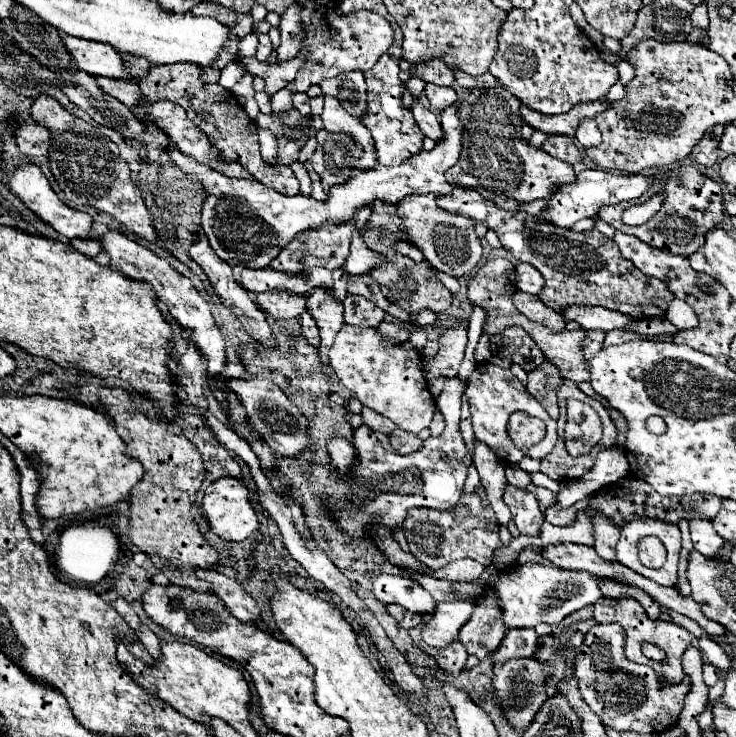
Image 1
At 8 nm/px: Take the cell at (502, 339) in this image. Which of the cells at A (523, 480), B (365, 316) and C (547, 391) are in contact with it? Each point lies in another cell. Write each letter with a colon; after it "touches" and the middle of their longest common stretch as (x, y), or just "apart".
A: apart
B: apart
C: touches (537, 367)

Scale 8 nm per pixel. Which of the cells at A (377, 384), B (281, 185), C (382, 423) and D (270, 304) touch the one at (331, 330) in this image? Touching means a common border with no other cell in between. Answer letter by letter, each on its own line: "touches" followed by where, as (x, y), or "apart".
A: touches (332, 344)
B: apart
C: apart
D: touches (304, 302)

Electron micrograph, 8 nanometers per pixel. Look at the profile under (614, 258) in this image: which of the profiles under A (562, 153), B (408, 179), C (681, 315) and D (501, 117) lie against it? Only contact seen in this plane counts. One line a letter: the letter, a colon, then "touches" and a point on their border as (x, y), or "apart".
A: apart
B: touches (447, 193)
C: touches (669, 306)
D: touches (462, 186)

